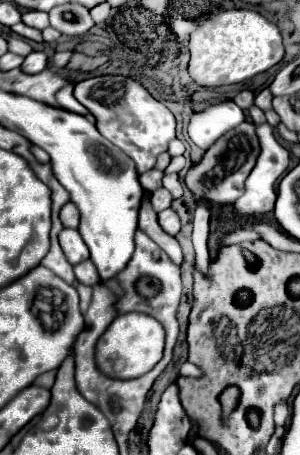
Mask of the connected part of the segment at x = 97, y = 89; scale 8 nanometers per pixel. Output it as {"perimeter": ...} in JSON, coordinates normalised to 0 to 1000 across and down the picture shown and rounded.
{"perimeter":[[[407,165],[300,169],[253,182],[247,213],[307,248],[327,288],[387,323],[400,323],[433,349],[447,349],[460,380],[513,371],[520,345],[547,336],[560,314],[587,301],[580,253],[447,174]]]}

